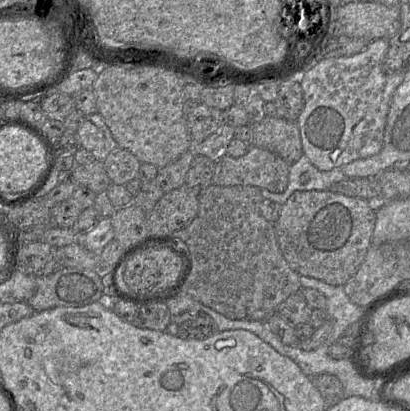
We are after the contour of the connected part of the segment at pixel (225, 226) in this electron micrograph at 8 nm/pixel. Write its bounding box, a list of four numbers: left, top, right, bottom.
[173,184,302,321]

